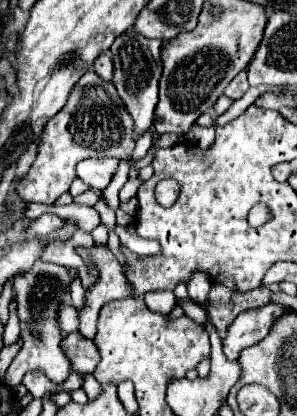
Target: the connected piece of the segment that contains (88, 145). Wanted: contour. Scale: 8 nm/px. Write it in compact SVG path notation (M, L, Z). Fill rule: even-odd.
M93 70L85 72L81 80L73 86L67 104L47 122L37 148L37 160L33 162L29 174L17 184L17 194L25 202L53 204L61 194L69 192L75 180L75 164L85 158L131 156L135 142L131 140L133 120L123 108L113 82L103 80Z

